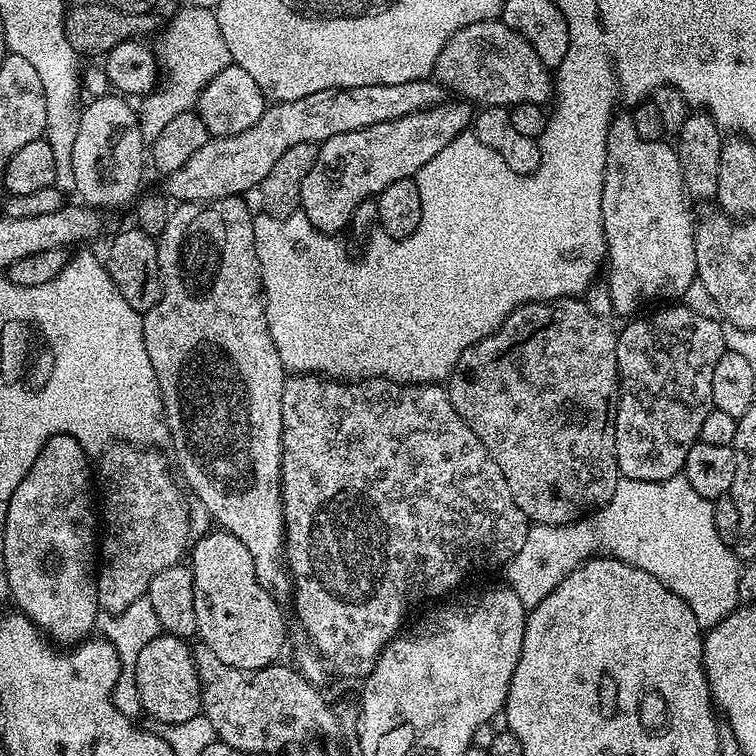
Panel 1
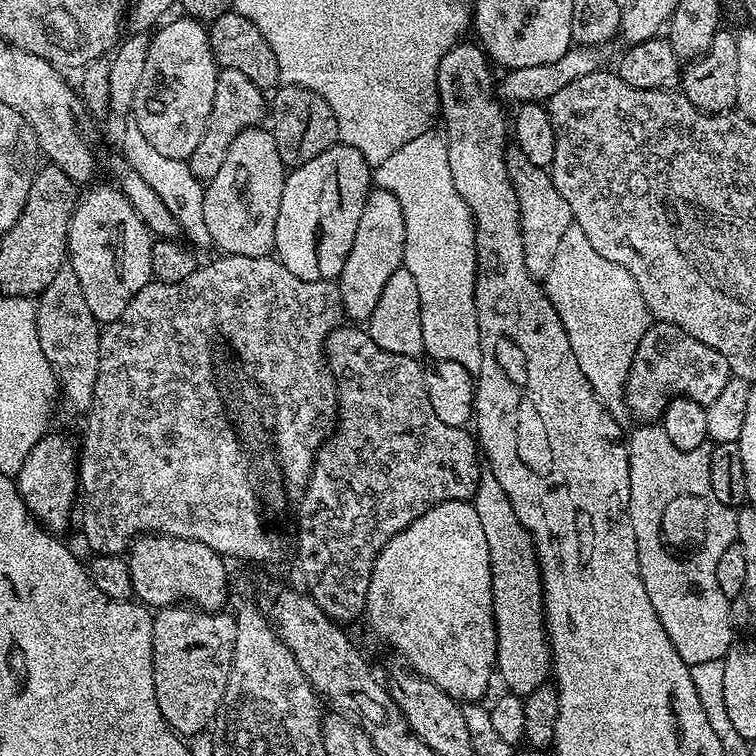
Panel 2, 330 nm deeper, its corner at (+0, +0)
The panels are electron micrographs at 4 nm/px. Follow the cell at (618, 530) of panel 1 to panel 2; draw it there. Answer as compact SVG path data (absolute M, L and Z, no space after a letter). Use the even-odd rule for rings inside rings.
M644 422L632 432L632 437L627 437L626 447L628 449L628 461L630 462L630 502L628 503L628 513L634 526L634 538L638 542L638 566L642 574L642 582L646 586L646 594L650 594L650 606L654 606L654 614L658 614L658 622L666 630L670 642L674 642L674 650L678 650L678 658L682 662L691 665L700 662L709 662L715 659L723 660L732 649L734 643L734 625L732 613L730 611L730 601L722 594L722 586L718 586L718 558L730 547L737 543L736 538L736 512L728 508L722 502L718 502L718 497L714 495L714 490L710 486L710 462L712 457L707 447L698 450L678 450L670 438L666 438L666 430L656 422Z

